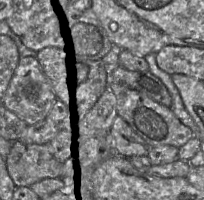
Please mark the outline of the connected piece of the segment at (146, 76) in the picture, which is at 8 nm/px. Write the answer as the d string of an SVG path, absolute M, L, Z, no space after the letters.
M117 65L115 68L112 68L111 83L122 84L137 90L167 107L170 107L172 104L172 98L167 87L150 71L131 71Z

